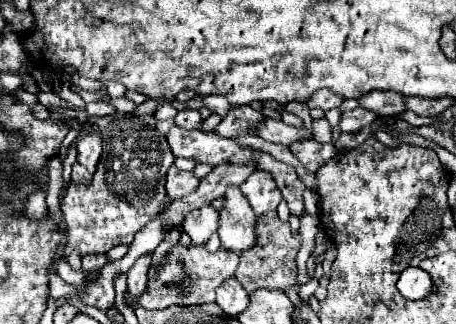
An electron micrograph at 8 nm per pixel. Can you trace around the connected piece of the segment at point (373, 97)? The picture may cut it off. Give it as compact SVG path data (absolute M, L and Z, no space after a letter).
M374 91L360 99L360 105L364 109L376 111L380 117L394 117L398 113L406 111L402 93L386 93L386 91Z

